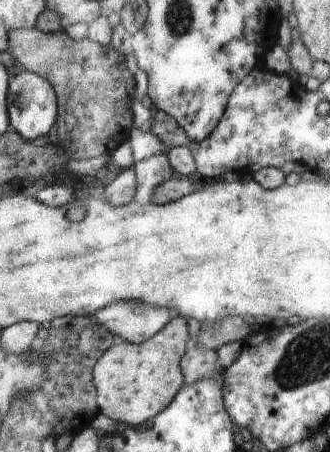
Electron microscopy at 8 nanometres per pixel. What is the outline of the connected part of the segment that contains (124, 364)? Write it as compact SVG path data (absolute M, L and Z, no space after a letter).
M183 316L172 319L165 328L150 340L131 347L127 343L119 343L111 347L111 353L99 361L99 369L94 369L94 384L99 385L99 409L103 415L116 420L122 426L141 427L141 423L149 421L161 409L173 401L177 391L186 383L179 367L179 359L186 353L187 323Z

